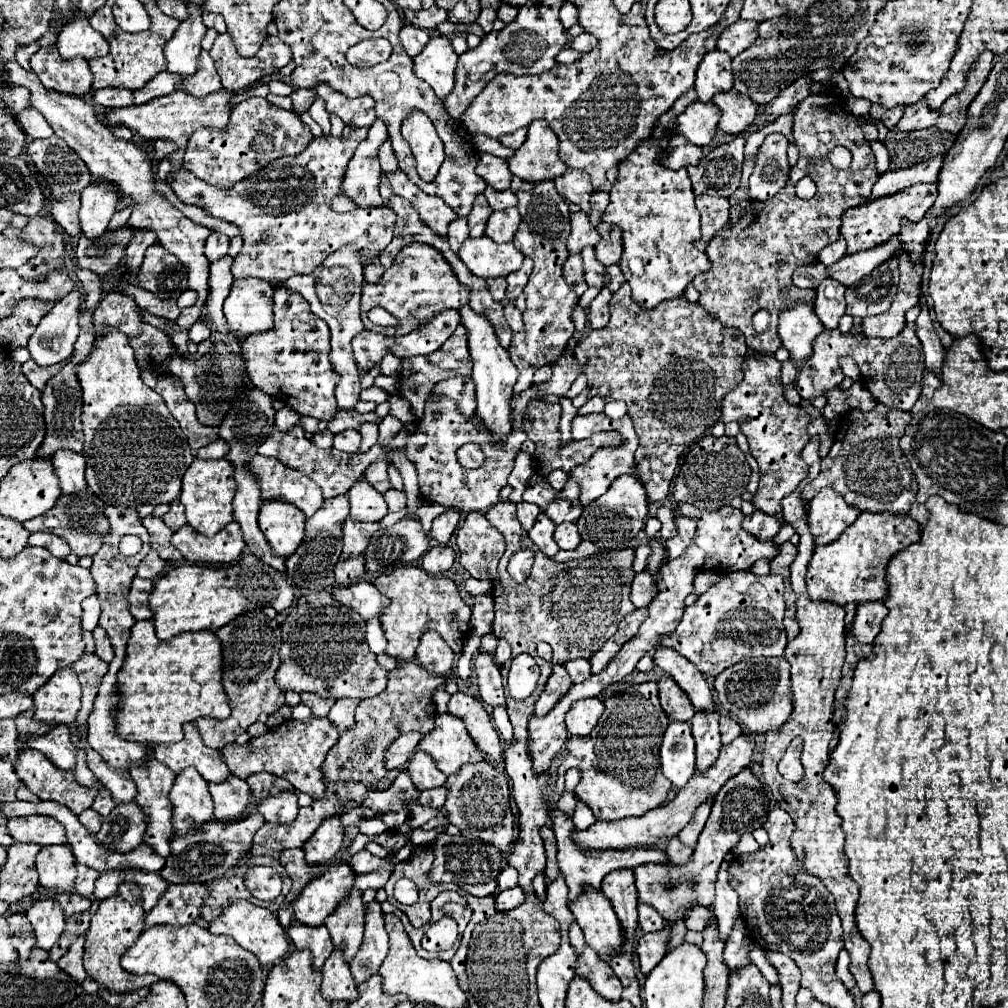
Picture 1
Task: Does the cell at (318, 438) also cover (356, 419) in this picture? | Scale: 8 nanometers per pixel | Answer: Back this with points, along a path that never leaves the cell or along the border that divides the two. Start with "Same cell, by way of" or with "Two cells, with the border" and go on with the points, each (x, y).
Two cells, with the border (328, 429), (329, 431), (331, 431), (331, 433), (334, 434)

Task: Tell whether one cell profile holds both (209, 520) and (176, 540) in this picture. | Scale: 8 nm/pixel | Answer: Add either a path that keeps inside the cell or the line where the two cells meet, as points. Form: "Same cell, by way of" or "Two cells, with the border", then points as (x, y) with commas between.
Two cells, with the border (187, 524), (195, 529), (197, 533), (212, 537), (234, 520)

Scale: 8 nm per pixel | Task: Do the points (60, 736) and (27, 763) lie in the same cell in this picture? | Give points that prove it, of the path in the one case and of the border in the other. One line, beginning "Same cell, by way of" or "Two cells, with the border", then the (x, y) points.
Two cells, with the border (25, 746), (40, 751), (63, 771), (74, 770)

